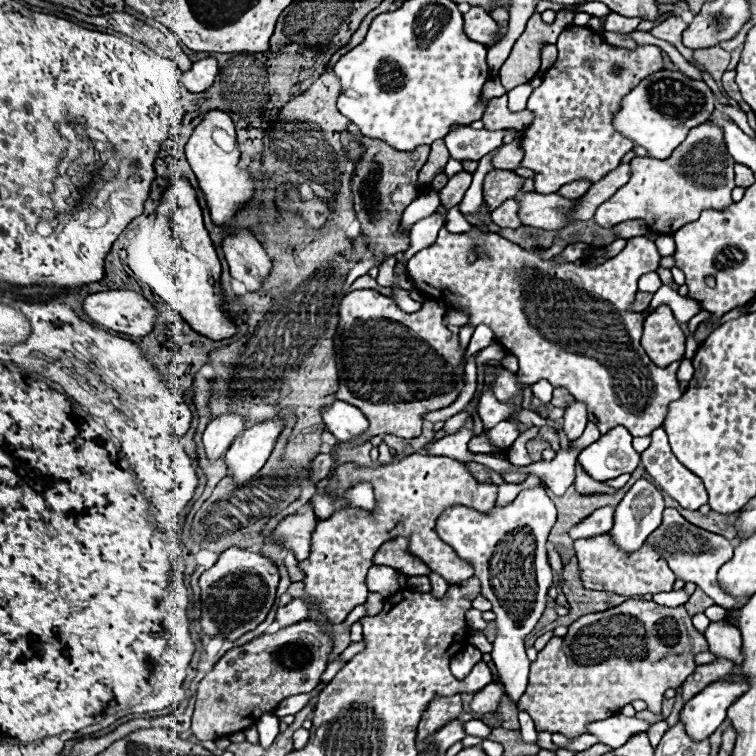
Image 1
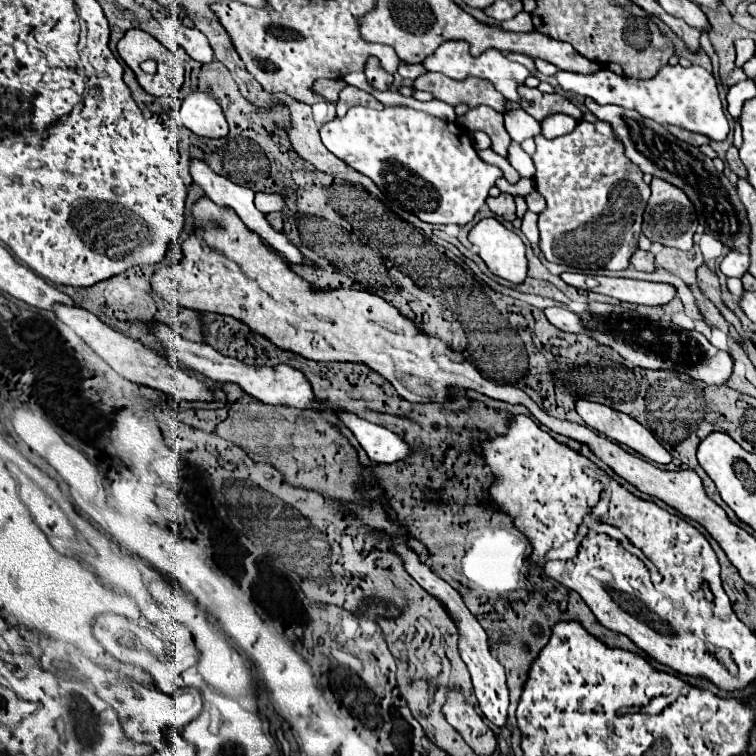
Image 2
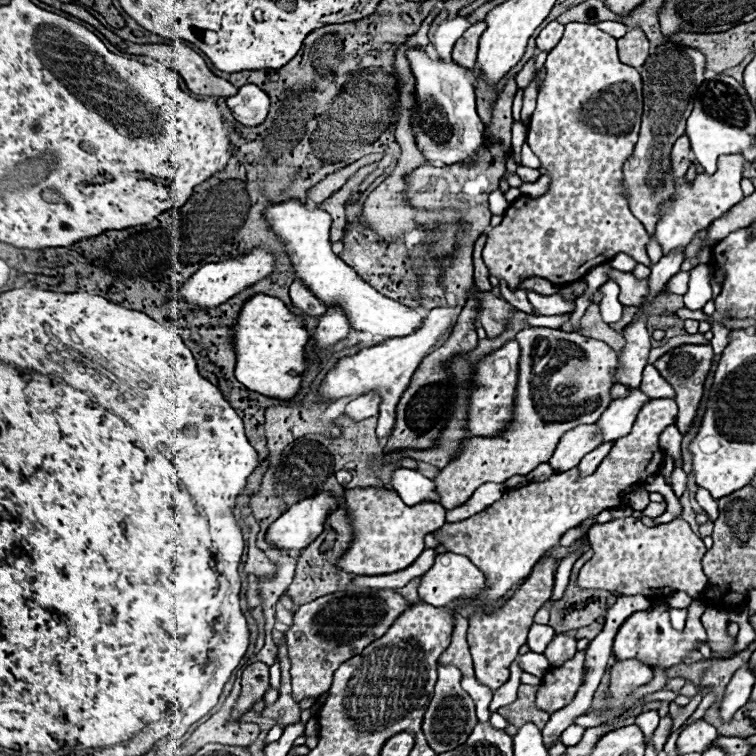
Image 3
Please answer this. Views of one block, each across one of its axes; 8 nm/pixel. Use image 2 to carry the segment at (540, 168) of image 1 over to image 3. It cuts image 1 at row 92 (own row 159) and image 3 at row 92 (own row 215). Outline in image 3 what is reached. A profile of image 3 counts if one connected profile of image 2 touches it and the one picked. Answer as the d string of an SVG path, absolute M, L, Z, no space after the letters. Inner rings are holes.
M570 22L564 26L560 42L548 52L546 58L546 82L538 92L538 104L528 124L528 146L540 160L540 168L550 176L548 190L538 196L518 196L508 210L500 226L488 232L484 246L484 264L490 276L504 280L508 288L516 290L522 282L522 274L532 274L550 280L556 286L580 280L594 266L612 260L624 252L636 262L650 266L646 256L646 244L650 242L644 226L632 216L628 200L620 192L622 162L632 154L638 140L642 118L642 78L636 68L622 64L616 52L616 38L584 22Z

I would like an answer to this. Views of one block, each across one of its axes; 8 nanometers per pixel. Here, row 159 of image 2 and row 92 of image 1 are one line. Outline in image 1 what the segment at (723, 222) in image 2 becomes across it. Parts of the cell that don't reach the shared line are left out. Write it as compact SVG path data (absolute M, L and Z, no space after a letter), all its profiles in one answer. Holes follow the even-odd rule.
M660 70L644 78L634 90L630 90L620 108L614 112L614 128L630 138L636 146L648 150L650 158L668 158L672 150L686 138L688 130L706 122L714 110L714 98L704 82L692 80L682 72Z

